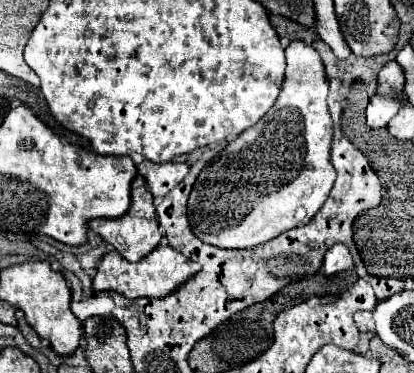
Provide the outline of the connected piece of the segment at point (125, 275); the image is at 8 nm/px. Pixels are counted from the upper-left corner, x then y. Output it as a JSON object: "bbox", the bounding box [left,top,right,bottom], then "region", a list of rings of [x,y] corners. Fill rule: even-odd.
{"bbox":[93,243,199,299],"region":[[[167,243],[157,245],[149,255],[145,255],[137,263],[129,263],[117,251],[109,251],[97,263],[97,273],[93,277],[93,289],[95,291],[117,291],[125,295],[127,299],[139,299],[139,297],[155,299],[155,297],[169,295],[173,289],[177,289],[183,281],[187,281],[197,271],[199,271],[199,263],[181,255]]]}

